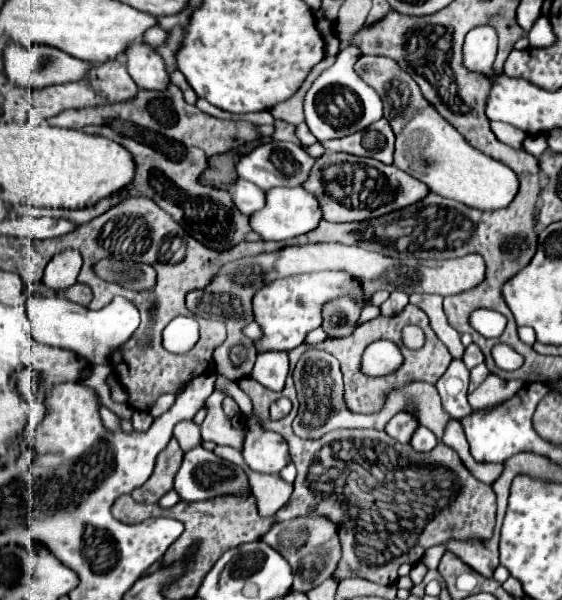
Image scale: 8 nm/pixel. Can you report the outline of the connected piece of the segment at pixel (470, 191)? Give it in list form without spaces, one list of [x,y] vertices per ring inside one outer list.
[[[360,56],[356,62],[356,72],[380,94],[384,102],[384,118],[396,134],[396,168],[426,182],[430,190],[444,188],[440,190],[444,198],[458,200],[466,206],[494,210],[514,200],[518,192],[516,174],[508,166],[502,166],[494,158],[466,144],[466,140],[462,140],[462,136],[450,128],[450,124],[446,124],[434,108],[430,108],[430,102],[422,98],[422,92],[412,76],[406,74],[394,60],[382,56]]]

